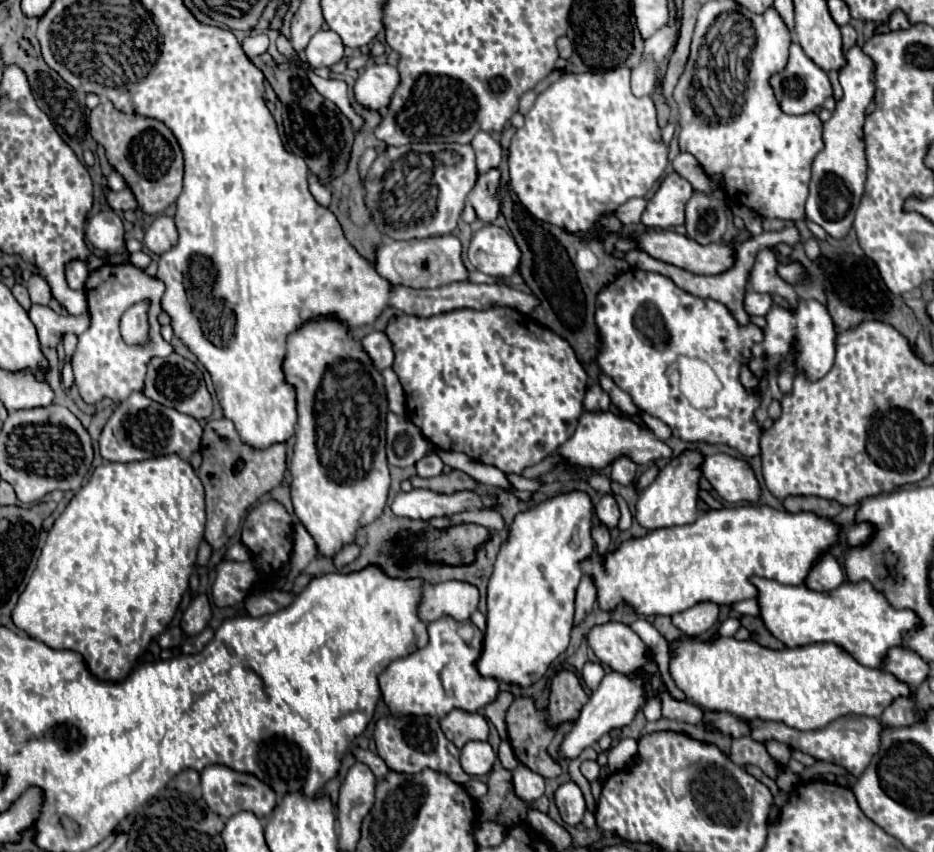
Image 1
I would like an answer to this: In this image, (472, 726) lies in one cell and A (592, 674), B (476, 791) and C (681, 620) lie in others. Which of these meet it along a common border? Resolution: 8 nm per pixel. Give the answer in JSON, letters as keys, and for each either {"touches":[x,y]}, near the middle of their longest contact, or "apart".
{"A":"apart","B":"apart","C":"apart"}

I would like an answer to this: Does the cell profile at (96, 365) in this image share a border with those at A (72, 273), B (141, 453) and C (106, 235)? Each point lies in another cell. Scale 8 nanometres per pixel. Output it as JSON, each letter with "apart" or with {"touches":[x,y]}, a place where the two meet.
{"A":{"touches":[86,281]},"B":{"touches":[127,396]},"C":{"touches":[116,263]}}

